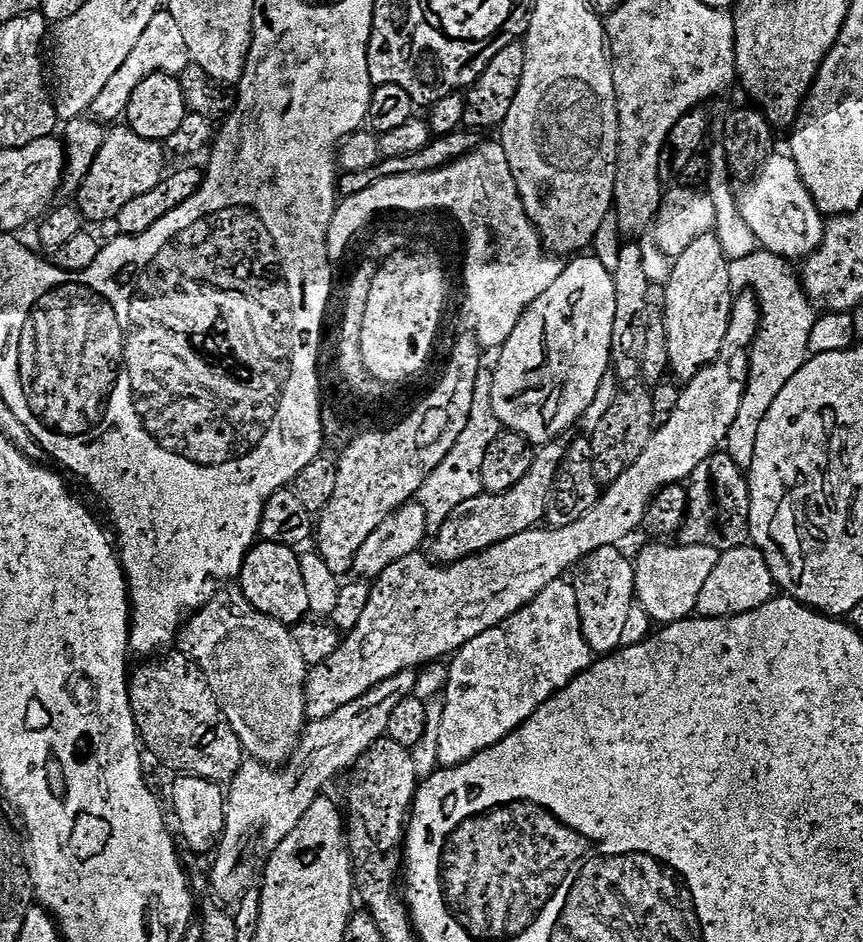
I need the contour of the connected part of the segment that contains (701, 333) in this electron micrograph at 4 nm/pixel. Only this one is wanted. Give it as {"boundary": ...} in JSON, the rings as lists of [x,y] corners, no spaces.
{"boundary":[[[705,234],[699,236],[698,238],[694,238],[692,242],[688,246],[686,246],[686,250],[682,250],[682,254],[680,256],[675,257],[672,273],[670,274],[670,278],[668,279],[666,287],[663,289],[664,292],[664,305],[662,305],[662,311],[665,314],[666,320],[666,342],[669,343],[669,362],[671,371],[676,371],[678,375],[681,376],[681,381],[687,382],[692,378],[693,375],[700,368],[706,367],[719,353],[720,350],[726,344],[726,341],[729,339],[728,336],[728,323],[732,320],[732,297],[734,297],[734,291],[731,288],[730,282],[730,270],[728,269],[728,265],[730,263],[730,256],[727,256],[724,253],[724,244],[722,241],[716,237],[716,234]]]}

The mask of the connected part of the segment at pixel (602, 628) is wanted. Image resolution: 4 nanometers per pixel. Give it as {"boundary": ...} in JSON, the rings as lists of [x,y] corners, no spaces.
{"boundary":[[[616,546],[594,550],[574,569],[582,634],[596,654],[615,652],[621,647],[626,614],[630,614],[630,610],[634,607],[636,570],[633,561],[629,557],[627,560],[620,550]]]}

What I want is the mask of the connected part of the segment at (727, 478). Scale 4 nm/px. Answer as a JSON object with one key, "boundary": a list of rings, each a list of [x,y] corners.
{"boundary":[[[727,451],[712,452],[694,470],[690,477],[690,508],[704,523],[704,532],[711,527],[716,530],[716,540],[712,540],[710,547],[723,550],[739,545],[745,539],[750,514],[748,478]]]}

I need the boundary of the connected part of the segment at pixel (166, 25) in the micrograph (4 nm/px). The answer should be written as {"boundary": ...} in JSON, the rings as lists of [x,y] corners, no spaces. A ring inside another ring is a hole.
{"boundary":[[[159,10],[150,19],[150,24],[146,30],[142,31],[142,36],[135,43],[125,62],[115,71],[114,76],[102,88],[102,92],[93,100],[90,112],[95,119],[101,122],[116,122],[128,111],[130,94],[138,86],[138,82],[147,78],[155,72],[166,72],[169,74],[179,74],[190,67],[190,57],[186,38],[182,38],[182,30],[178,27],[178,22],[167,10]],[[112,120],[112,121],[108,121]]]}

